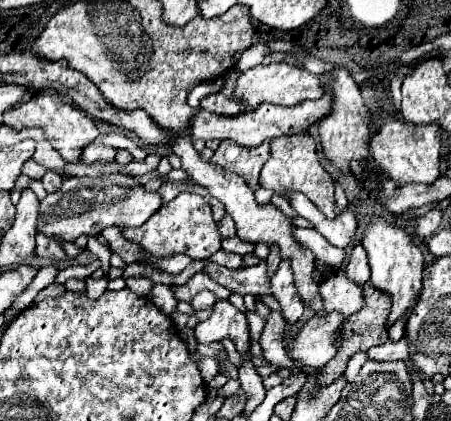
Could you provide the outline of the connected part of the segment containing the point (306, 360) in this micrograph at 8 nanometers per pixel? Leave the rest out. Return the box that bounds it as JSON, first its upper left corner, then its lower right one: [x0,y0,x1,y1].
[287,313,343,369]

